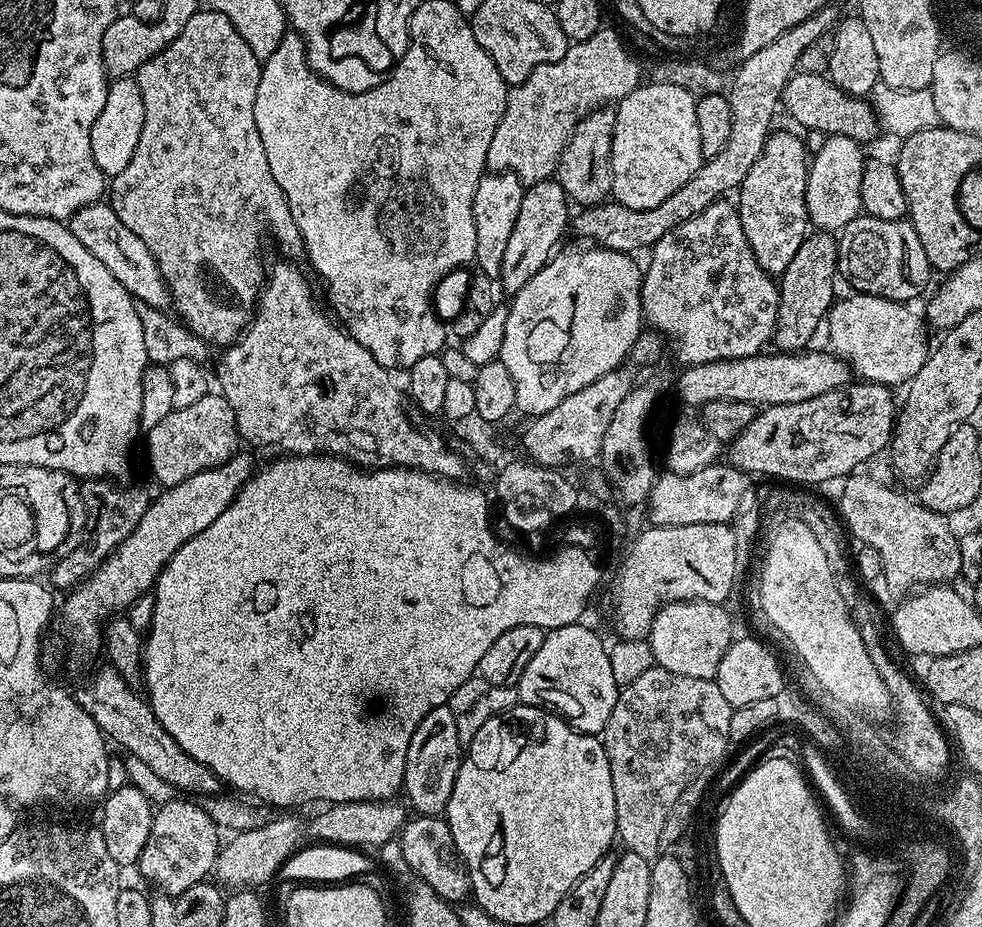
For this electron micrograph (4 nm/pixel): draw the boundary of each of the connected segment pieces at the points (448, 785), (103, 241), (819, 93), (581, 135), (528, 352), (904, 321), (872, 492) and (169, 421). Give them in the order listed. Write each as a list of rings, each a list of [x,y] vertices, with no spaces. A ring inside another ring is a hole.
[[[448,707],[435,708],[418,722],[414,738],[410,738],[410,750],[406,750],[406,770],[404,771],[403,795],[408,795],[407,803],[412,803],[411,811],[422,816],[438,816],[447,809],[450,802],[450,790],[454,790],[454,778],[458,778],[462,745],[458,742],[458,726],[454,723],[454,714]]]
[[[97,202],[83,207],[71,217],[68,225],[71,233],[78,238],[82,246],[102,262],[106,270],[109,270],[110,274],[126,287],[133,299],[144,301],[154,308],[163,310],[171,305],[171,296],[165,280],[161,278],[157,260],[147,249],[142,238],[123,225],[109,203]]]
[[[797,71],[786,82],[782,93],[783,111],[788,111],[807,130],[823,132],[825,137],[845,136],[861,142],[872,140],[878,133],[876,109],[867,99],[847,96],[837,84],[824,76]]]
[[[598,107],[589,116],[583,116],[577,122],[570,142],[566,142],[566,150],[562,150],[562,158],[554,176],[573,205],[598,205],[605,203],[612,196],[612,143],[615,125],[615,107]]]
[[[599,246],[590,247],[592,248],[568,248],[565,252],[563,250],[557,251],[552,259],[542,266],[542,270],[538,270],[538,274],[534,274],[534,278],[530,278],[530,282],[526,282],[526,286],[522,286],[522,290],[518,290],[511,297],[512,304],[507,305],[506,335],[502,338],[502,350],[498,358],[506,366],[506,370],[510,370],[510,378],[514,378],[516,406],[521,413],[525,412],[525,417],[531,418],[546,414],[546,410],[554,410],[554,406],[558,406],[558,402],[562,402],[562,398],[590,386],[592,382],[606,374],[617,371],[623,365],[620,363],[631,357],[634,342],[642,331],[645,319],[644,307],[640,301],[641,265],[636,265],[629,253],[615,252],[612,249]]]
[[[851,294],[845,300],[837,299],[829,308],[826,317],[826,332],[828,328],[828,344],[833,356],[839,356],[853,373],[856,372],[861,381],[870,384],[887,384],[889,386],[907,385],[909,380],[922,370],[930,351],[928,336],[924,333],[926,324],[911,312],[907,303],[899,300],[887,300],[881,296],[865,296]]]
[[[852,474],[839,485],[840,508],[838,515],[843,527],[861,544],[874,546],[878,558],[882,558],[883,583],[888,583],[896,592],[908,594],[921,586],[944,586],[960,576],[962,558],[959,556],[959,539],[948,525],[948,517],[943,512],[935,512],[921,504],[919,499],[907,496],[904,492],[895,492],[888,484],[875,480],[872,476]]]
[[[219,394],[204,396],[191,406],[173,408],[166,418],[162,418],[162,422],[158,422],[158,426],[147,429],[146,436],[148,464],[157,482],[164,488],[178,486],[178,482],[186,482],[186,478],[202,470],[226,463],[236,455],[242,444],[234,410],[230,410],[230,402],[226,402],[226,398]]]

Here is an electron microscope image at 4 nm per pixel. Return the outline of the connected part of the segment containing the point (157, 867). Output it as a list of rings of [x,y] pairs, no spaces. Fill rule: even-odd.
[[[173,798],[165,804],[159,805],[155,809],[152,818],[152,833],[142,850],[138,861],[138,869],[152,884],[157,884],[161,893],[173,898],[182,894],[195,884],[205,883],[213,875],[216,866],[216,855],[220,853],[222,847],[221,829],[211,820],[210,814],[204,809],[203,803],[192,801],[192,798]]]

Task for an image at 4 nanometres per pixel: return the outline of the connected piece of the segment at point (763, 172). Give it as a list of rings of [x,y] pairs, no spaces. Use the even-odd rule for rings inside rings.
[[[773,131],[769,136],[758,162],[750,166],[750,174],[740,184],[738,189],[738,207],[742,230],[746,230],[746,242],[750,242],[750,250],[754,250],[754,258],[762,270],[773,278],[779,278],[790,266],[798,246],[810,234],[808,211],[806,210],[806,182],[808,181],[808,165],[810,149],[803,139],[799,140],[792,132]]]

